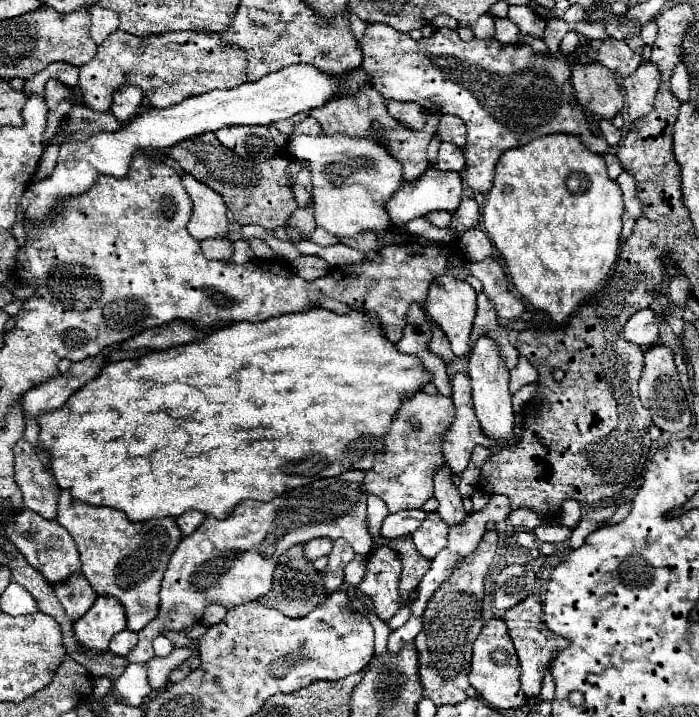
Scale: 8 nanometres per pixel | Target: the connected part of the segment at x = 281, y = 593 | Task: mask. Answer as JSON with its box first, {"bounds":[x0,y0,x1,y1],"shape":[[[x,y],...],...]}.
{"bounds":[261,545,329,619],"shape":[[[295,545],[295,547],[291,547],[289,551],[285,551],[281,555],[281,561],[279,561],[277,571],[275,571],[273,587],[265,597],[261,597],[263,605],[273,607],[273,609],[277,609],[283,615],[293,617],[293,619],[309,615],[329,595],[327,589],[321,585],[321,573],[301,553],[303,553],[303,545]]]}

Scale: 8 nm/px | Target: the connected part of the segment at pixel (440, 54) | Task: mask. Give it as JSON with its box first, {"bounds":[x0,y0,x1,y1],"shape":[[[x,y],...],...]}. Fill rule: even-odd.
{"bounds":[359,25,609,193],"shape":[[[367,25],[367,31],[365,31],[363,39],[359,41],[359,45],[361,45],[361,51],[363,51],[363,65],[361,65],[361,67],[363,67],[363,71],[371,77],[371,85],[373,85],[385,99],[415,101],[415,103],[427,107],[431,113],[451,113],[451,115],[457,115],[457,117],[463,119],[463,123],[465,123],[465,127],[467,127],[467,145],[465,145],[465,149],[463,149],[465,159],[467,159],[467,175],[465,175],[463,179],[465,179],[465,183],[467,183],[469,187],[473,187],[473,189],[479,189],[479,191],[483,191],[483,193],[487,193],[487,191],[493,187],[493,177],[495,177],[495,167],[497,167],[499,157],[501,157],[505,151],[509,151],[509,149],[513,149],[513,147],[521,147],[521,145],[525,145],[525,143],[529,143],[529,141],[533,141],[533,139],[537,139],[537,137],[545,137],[545,135],[553,135],[553,133],[569,133],[569,135],[577,135],[577,137],[581,139],[581,143],[583,143],[589,151],[593,151],[593,153],[605,155],[607,149],[609,149],[609,145],[607,145],[607,141],[605,141],[603,137],[595,137],[595,135],[587,129],[585,113],[581,111],[581,107],[571,107],[571,103],[569,103],[571,97],[573,97],[573,89],[571,89],[571,83],[569,83],[569,77],[571,77],[569,59],[577,57],[577,55],[581,53],[581,47],[579,47],[575,53],[567,55],[567,57],[561,55],[561,53],[557,53],[557,57],[539,57],[539,55],[535,55],[535,53],[531,51],[529,45],[509,45],[509,47],[505,45],[505,47],[501,47],[501,43],[499,43],[497,39],[461,41],[459,35],[457,35],[457,31],[445,29],[445,27],[437,29],[429,39],[419,39],[419,41],[415,41],[415,39],[411,39],[407,33],[401,33],[401,31],[397,31],[397,29],[389,27],[389,25]]]}

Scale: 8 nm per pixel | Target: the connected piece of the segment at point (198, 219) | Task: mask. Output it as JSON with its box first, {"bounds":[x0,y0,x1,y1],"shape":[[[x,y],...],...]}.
{"bounds":[183,173,229,239],"shape":[[[185,173],[183,187],[193,199],[193,215],[189,219],[189,233],[197,239],[211,239],[211,237],[225,237],[229,219],[227,207],[219,193],[213,193],[205,183],[197,181],[191,173]]]}

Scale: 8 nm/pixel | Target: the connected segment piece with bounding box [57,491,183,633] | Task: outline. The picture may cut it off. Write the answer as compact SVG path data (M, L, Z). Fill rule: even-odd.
M61 491L57 523L63 525L77 543L83 575L95 593L115 597L123 605L129 631L137 633L157 617L161 579L173 551L183 537L173 517L133 523L125 517L125 513L113 507L95 507L75 501L69 491Z

